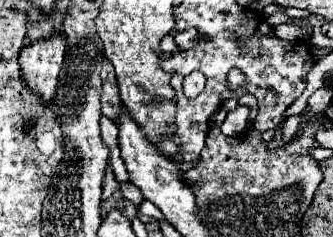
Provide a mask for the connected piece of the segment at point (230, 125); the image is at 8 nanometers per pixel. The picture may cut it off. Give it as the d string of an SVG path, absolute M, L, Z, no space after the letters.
M239 105L235 111L227 113L225 123L221 125L221 131L229 137L229 135L241 135L247 129L247 121L249 121L249 107L247 105Z

